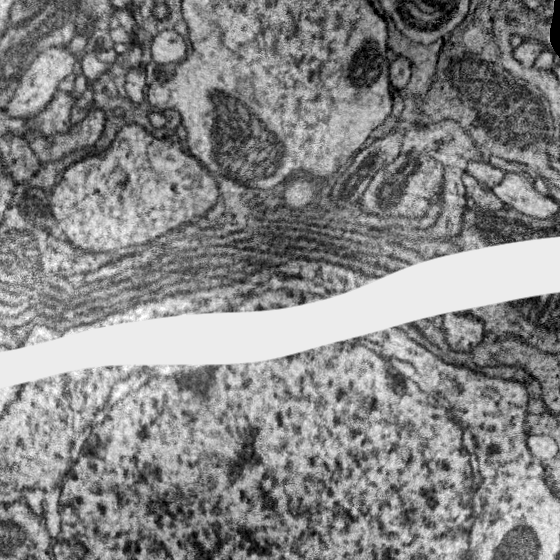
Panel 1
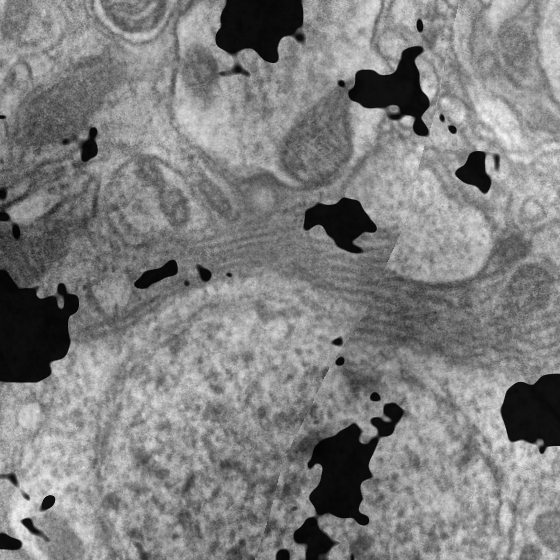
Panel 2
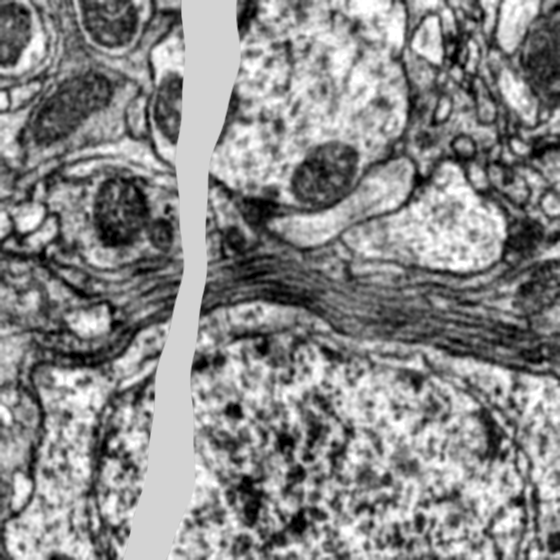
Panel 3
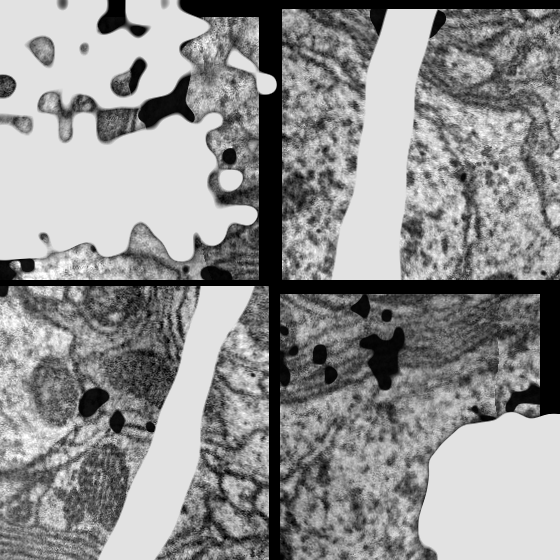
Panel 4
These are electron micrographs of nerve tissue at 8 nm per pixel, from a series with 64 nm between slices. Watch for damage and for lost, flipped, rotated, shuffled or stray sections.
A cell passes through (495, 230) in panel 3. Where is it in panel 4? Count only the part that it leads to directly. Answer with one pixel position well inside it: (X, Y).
(73, 273)

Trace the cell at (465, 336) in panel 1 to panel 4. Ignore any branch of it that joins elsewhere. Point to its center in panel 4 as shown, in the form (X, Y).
(468, 69)

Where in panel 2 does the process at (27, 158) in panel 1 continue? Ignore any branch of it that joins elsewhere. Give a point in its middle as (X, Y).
(521, 183)

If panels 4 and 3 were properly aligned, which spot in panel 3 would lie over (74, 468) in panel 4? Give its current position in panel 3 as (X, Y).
(161, 198)

